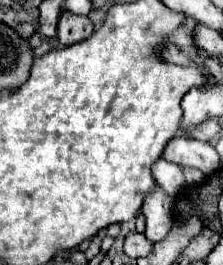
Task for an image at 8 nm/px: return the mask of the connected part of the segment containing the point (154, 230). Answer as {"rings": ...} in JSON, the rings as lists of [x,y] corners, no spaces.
{"rings":[[[155,191],[151,195],[145,197],[143,201],[143,215],[147,219],[147,227],[145,227],[145,235],[153,241],[153,243],[161,243],[167,233],[173,227],[173,219],[171,219],[171,209],[169,209],[169,197],[167,193]]]}

